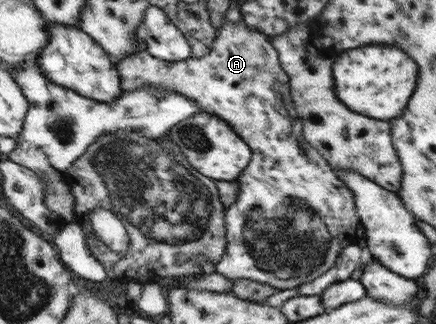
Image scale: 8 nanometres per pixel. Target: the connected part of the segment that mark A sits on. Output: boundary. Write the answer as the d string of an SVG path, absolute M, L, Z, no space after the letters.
M223 20L211 51L202 58L163 61L145 49L117 61L117 67L124 92L157 86L157 89L181 93L183 97L193 99L203 112L225 120L249 146L252 153L250 160L234 181L237 186L236 200L224 212L227 247L221 261L215 264L215 272L230 280L251 280L277 290L291 289L327 272L346 245L357 244L355 229L359 217L355 198L328 165L327 159L304 140L301 120L288 89L288 74L281 67L279 54L265 34L247 29L243 22Z

